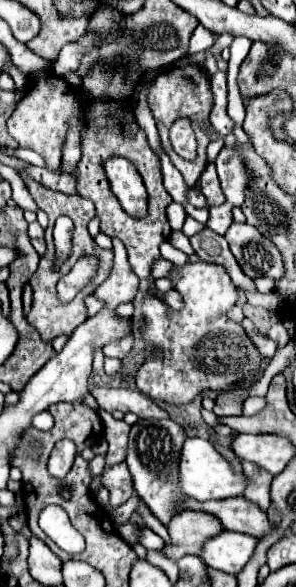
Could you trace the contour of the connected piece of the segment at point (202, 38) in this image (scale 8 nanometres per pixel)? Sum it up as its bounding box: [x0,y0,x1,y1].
[189,26,215,56]

